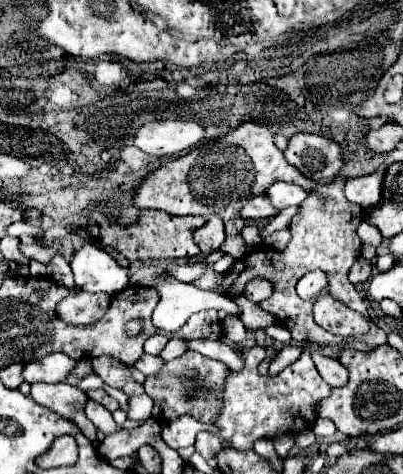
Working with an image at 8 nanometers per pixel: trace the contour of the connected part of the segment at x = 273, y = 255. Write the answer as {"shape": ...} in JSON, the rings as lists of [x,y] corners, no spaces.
{"shape":[[[337,177],[331,183],[315,185],[315,189],[301,203],[297,215],[293,217],[293,221],[289,225],[291,241],[287,243],[285,249],[255,247],[243,259],[239,259],[227,273],[217,275],[209,267],[199,279],[193,281],[193,285],[199,287],[199,289],[205,289],[205,291],[215,291],[217,287],[223,287],[221,293],[225,297],[229,297],[231,301],[235,301],[235,297],[243,293],[249,279],[255,279],[255,277],[273,279],[275,291],[269,299],[265,299],[265,311],[275,315],[291,331],[295,341],[299,341],[299,343],[319,343],[321,347],[331,347],[331,349],[345,349],[345,345],[355,343],[355,341],[367,343],[371,347],[385,345],[387,343],[387,333],[383,329],[379,329],[375,323],[369,323],[369,327],[371,327],[369,333],[359,335],[355,339],[345,339],[341,335],[333,335],[333,333],[321,329],[313,321],[313,315],[311,315],[311,305],[313,303],[303,301],[295,291],[297,281],[305,273],[309,273],[313,269],[321,269],[327,275],[327,289],[323,293],[337,295],[339,301],[343,301],[347,307],[359,311],[361,315],[365,315],[365,319],[369,319],[369,313],[367,313],[367,307],[365,307],[363,299],[359,297],[359,293],[355,291],[355,287],[347,279],[347,271],[361,257],[361,241],[357,237],[357,227],[363,221],[363,207],[345,199],[343,185],[345,185],[345,177]]]}

